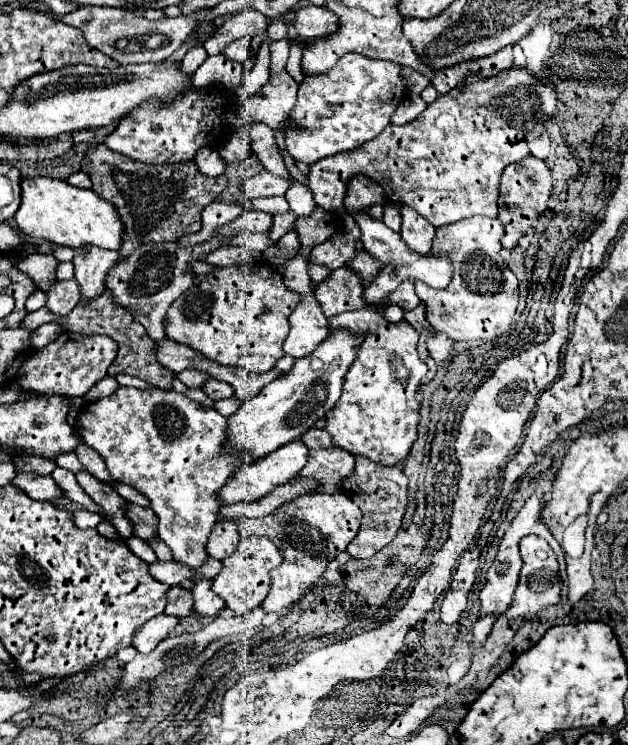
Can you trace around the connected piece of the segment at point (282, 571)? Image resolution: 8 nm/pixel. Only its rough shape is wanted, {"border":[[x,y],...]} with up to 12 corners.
{"border":[[343,492],[301,496],[237,520],[285,554],[267,614],[299,602],[347,550],[361,510]]}

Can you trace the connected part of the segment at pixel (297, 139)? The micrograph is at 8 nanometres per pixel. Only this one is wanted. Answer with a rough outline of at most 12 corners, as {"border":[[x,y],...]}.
{"border":[[349,52],[305,74],[285,144],[359,148],[405,100],[401,66]]}

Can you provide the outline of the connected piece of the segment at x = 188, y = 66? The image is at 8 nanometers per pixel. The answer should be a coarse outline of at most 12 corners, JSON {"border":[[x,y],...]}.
{"border":[[201,44],[189,48],[183,56],[179,70],[193,72],[207,58]]}

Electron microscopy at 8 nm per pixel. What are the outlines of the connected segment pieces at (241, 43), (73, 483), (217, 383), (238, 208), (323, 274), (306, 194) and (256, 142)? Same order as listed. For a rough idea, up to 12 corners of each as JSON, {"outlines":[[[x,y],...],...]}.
{"outlines":[[[251,36],[239,38],[223,50],[227,58],[245,64],[255,58]],[[55,468],[53,480],[63,492],[89,512],[105,518],[85,490],[77,484],[75,474],[65,468]],[[209,380],[203,392],[213,400],[231,398],[233,386],[221,380]],[[211,202],[203,210],[203,228],[183,236],[181,246],[193,246],[213,236],[243,212],[241,202]],[[311,264],[309,278],[313,286],[317,286],[321,280],[329,278],[329,268]],[[295,180],[285,198],[299,216],[313,214],[311,190]],[[253,124],[251,150],[265,170],[289,176],[275,144],[273,130]]]}

